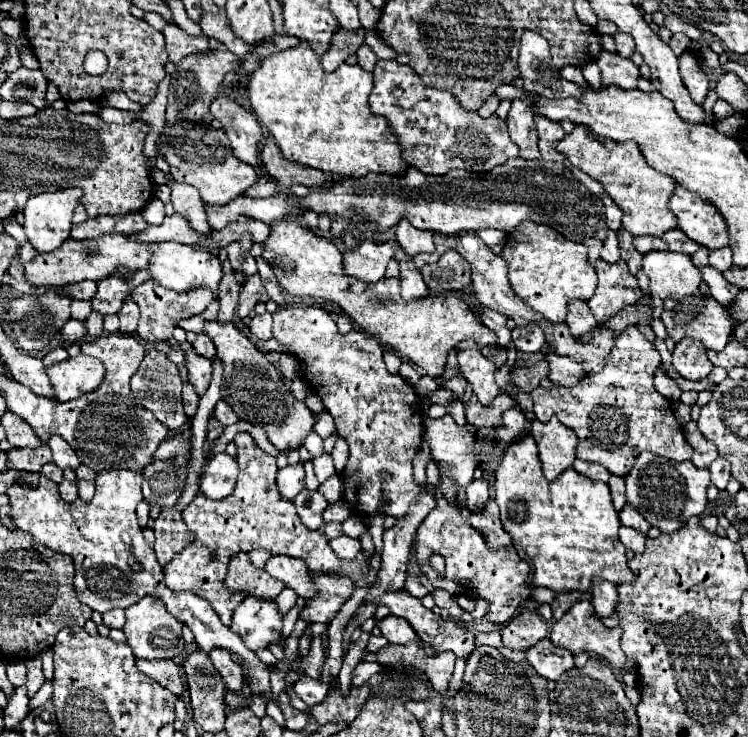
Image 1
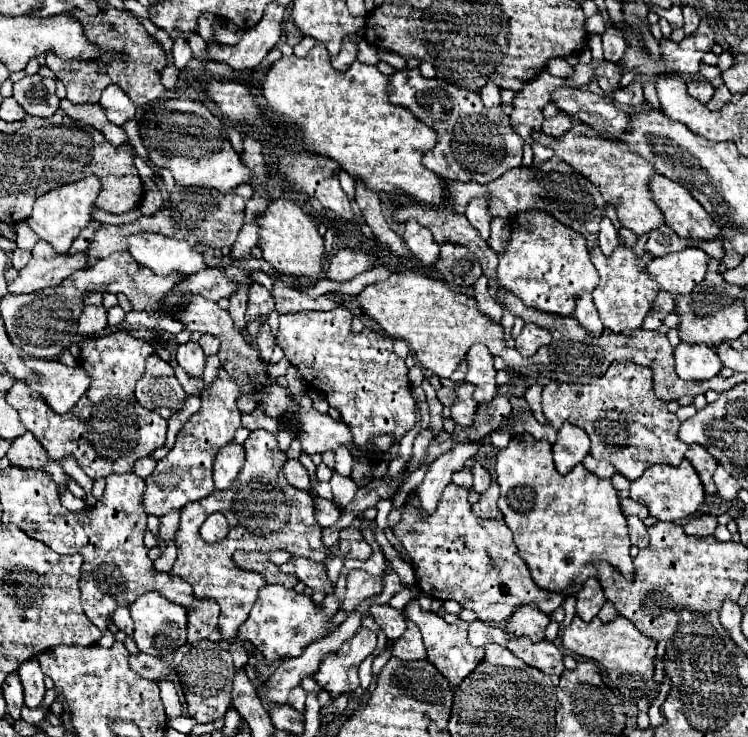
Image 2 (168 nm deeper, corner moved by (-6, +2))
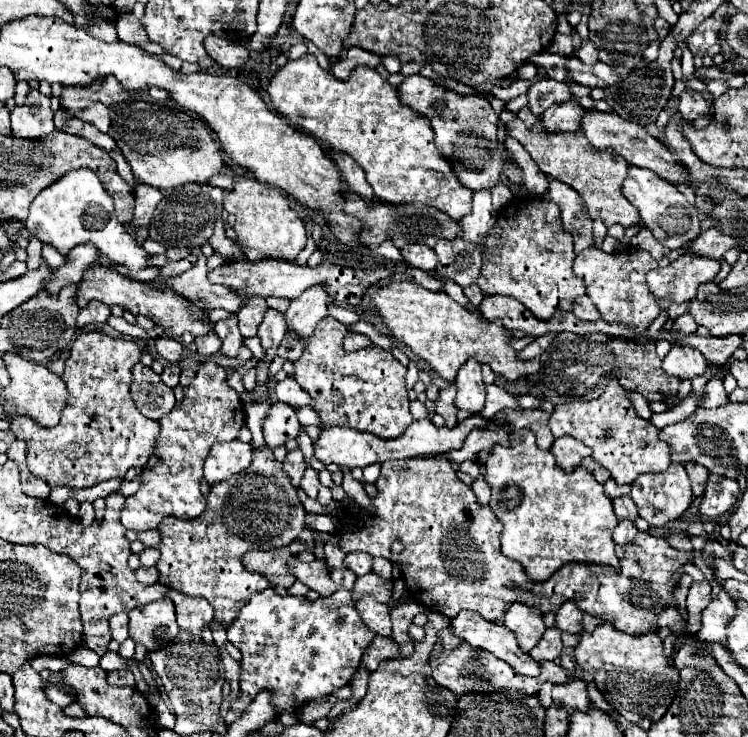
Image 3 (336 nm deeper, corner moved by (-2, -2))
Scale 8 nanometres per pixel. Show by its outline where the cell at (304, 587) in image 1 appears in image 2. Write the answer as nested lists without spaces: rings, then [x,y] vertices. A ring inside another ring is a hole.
[[[290,558],[280,568],[286,574],[298,576],[298,580],[302,580],[312,590],[322,590],[326,594],[334,592],[334,584],[330,582],[330,578],[326,574],[326,564],[318,564],[314,560],[306,560],[306,558]]]

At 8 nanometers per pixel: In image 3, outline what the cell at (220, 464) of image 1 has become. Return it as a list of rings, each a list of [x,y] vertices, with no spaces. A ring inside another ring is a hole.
[[[240,440],[218,442],[210,450],[204,462],[204,478],[208,484],[216,484],[220,480],[228,480],[230,476],[246,470],[252,462],[252,444],[244,444]]]

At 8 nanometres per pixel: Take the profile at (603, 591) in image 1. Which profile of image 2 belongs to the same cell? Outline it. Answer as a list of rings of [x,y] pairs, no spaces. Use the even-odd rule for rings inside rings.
[[[588,578],[582,584],[582,590],[576,594],[576,614],[584,622],[590,622],[598,614],[598,610],[602,608],[604,602],[606,602],[606,598],[602,594],[602,588],[600,588],[598,580],[596,578]]]

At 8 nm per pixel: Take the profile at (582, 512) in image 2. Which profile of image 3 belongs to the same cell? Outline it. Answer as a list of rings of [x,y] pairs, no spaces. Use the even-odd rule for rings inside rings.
[[[521,430],[510,436],[510,447],[494,446],[490,458],[486,460],[486,474],[492,488],[490,508],[504,524],[502,530],[502,552],[520,562],[530,574],[534,582],[546,582],[558,568],[568,562],[592,562],[592,564],[608,564],[620,570],[620,560],[616,556],[616,544],[612,540],[612,532],[618,526],[618,518],[614,516],[612,500],[604,496],[604,486],[594,480],[594,476],[578,466],[574,472],[562,472],[554,456],[538,448],[536,437],[530,430]]]

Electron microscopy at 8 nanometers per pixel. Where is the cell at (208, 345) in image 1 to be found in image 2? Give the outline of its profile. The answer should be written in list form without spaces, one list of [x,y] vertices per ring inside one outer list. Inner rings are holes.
[[[202,334],[202,338],[200,338],[200,346],[202,346],[204,354],[210,356],[210,354],[216,354],[216,352],[218,352],[220,340],[218,340],[216,336],[212,336],[212,334]]]

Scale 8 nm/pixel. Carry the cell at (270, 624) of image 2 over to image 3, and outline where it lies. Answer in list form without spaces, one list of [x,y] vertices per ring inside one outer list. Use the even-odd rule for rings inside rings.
[[[342,568],[330,571],[330,577],[336,584],[336,592],[316,602],[304,596],[280,596],[274,588],[250,596],[240,616],[226,630],[228,642],[242,650],[240,694],[248,694],[252,700],[260,690],[270,690],[272,704],[282,712],[328,696],[352,680],[374,632],[362,624],[350,600],[350,590],[358,576]]]

